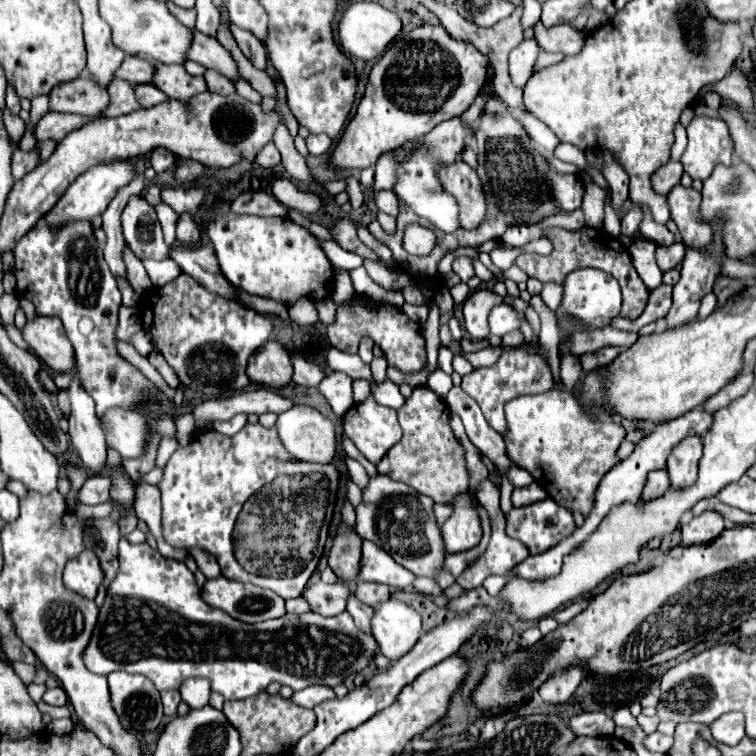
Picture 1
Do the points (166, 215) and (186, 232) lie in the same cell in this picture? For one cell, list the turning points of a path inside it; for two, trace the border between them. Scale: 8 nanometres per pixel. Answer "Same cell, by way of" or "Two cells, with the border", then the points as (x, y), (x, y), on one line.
Two cells, with the border (177, 243), (176, 228), (178, 225), (179, 215)

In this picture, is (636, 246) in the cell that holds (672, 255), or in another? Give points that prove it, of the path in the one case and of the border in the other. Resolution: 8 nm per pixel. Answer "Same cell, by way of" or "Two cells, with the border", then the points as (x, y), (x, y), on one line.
Two cells, with the border (657, 245), (657, 263), (660, 267), (660, 270), (662, 270), (663, 273)

